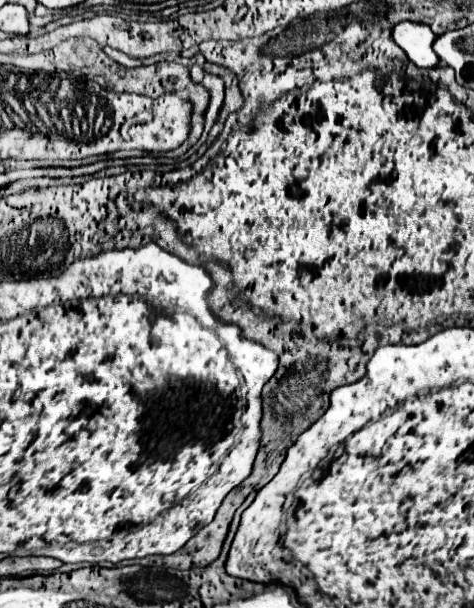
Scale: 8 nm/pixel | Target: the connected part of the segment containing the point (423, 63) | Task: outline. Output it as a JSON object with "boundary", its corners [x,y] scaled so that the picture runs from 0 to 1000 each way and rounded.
{"boundary":[[[844,35],[827,48],[831,71],[861,90],[878,110],[920,110],[928,97],[911,84],[916,54],[907,44],[873,35]]]}

